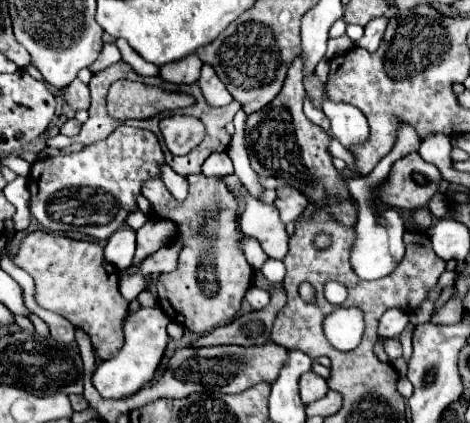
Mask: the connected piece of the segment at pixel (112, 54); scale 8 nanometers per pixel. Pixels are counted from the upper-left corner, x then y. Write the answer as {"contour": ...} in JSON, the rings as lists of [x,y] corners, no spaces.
{"contour":[[[105,44],[103,50],[101,50],[101,54],[99,54],[99,58],[89,66],[89,70],[95,74],[95,72],[101,72],[103,68],[119,62],[119,60],[121,60],[121,54],[119,54],[117,46],[115,44]]]}

